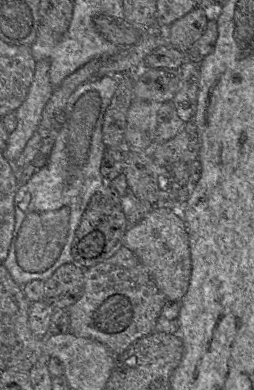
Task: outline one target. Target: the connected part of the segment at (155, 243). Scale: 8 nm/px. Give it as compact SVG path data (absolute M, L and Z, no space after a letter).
M155 206L139 222L128 227L122 245L138 257L167 301L181 301L189 287L191 257L188 233L178 209Z

